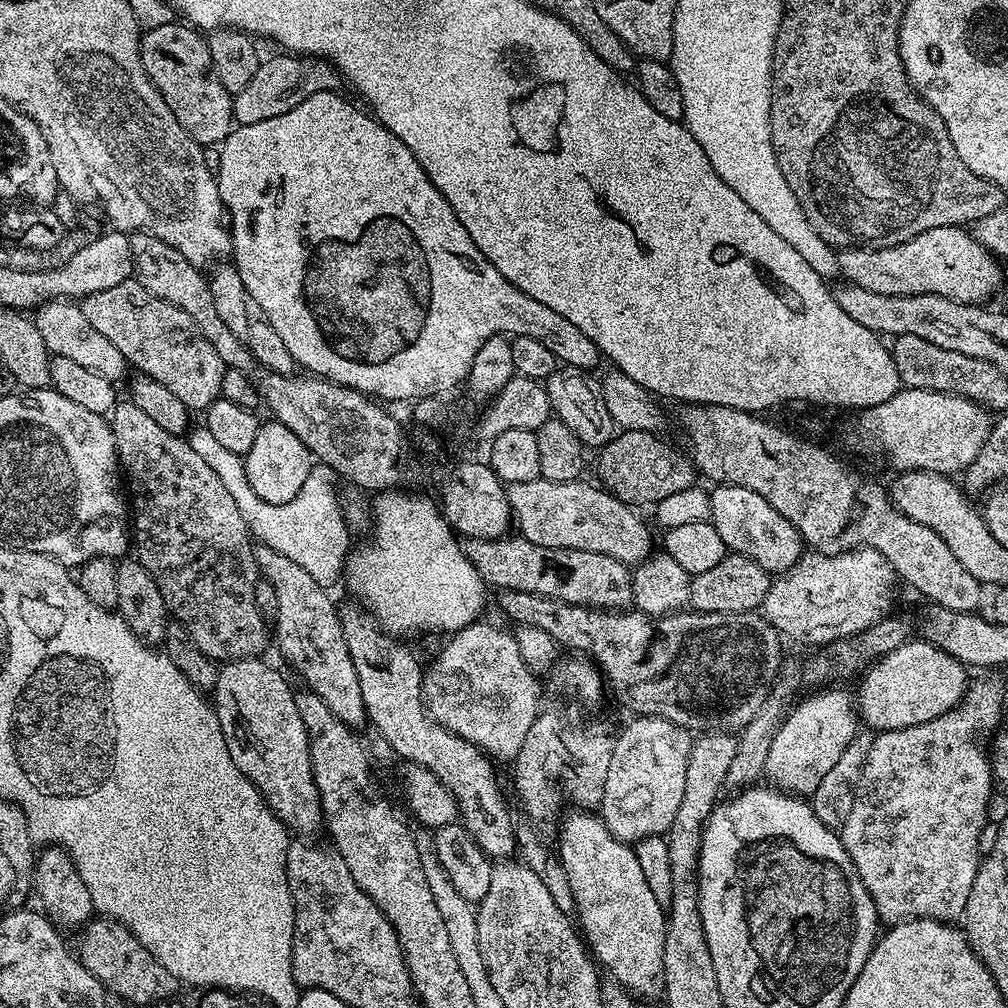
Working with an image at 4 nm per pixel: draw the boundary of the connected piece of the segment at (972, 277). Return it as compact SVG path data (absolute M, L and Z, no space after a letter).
M942 226L934 230L926 230L926 234L918 234L918 238L910 238L910 242L902 242L898 246L889 248L846 248L838 255L838 266L840 267L840 276L843 277L849 285L861 288L862 290L874 290L874 294L886 294L887 296L913 296L914 294L934 294L942 298L950 298L954 302L963 304L983 305L1000 288L1000 267L1001 261L993 256L987 248L980 245L980 241L967 227L964 226Z

